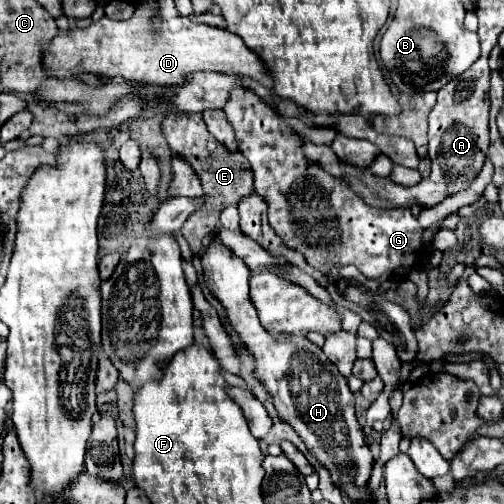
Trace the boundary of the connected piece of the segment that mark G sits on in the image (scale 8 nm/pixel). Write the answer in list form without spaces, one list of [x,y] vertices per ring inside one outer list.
[[[233,90],[227,108],[223,110],[227,120],[235,128],[235,136],[239,142],[239,152],[249,160],[253,178],[255,178],[255,192],[263,196],[269,206],[269,224],[277,232],[277,236],[287,244],[287,248],[301,252],[309,266],[327,272],[327,268],[343,268],[343,266],[357,266],[367,278],[377,280],[385,272],[405,274],[405,262],[425,262],[423,252],[427,252],[423,244],[423,228],[419,226],[417,218],[411,214],[409,208],[373,208],[363,202],[363,198],[349,188],[349,184],[341,178],[331,176],[323,170],[323,166],[309,162],[305,158],[305,138],[297,134],[279,114],[275,114],[259,96],[251,90]]]

